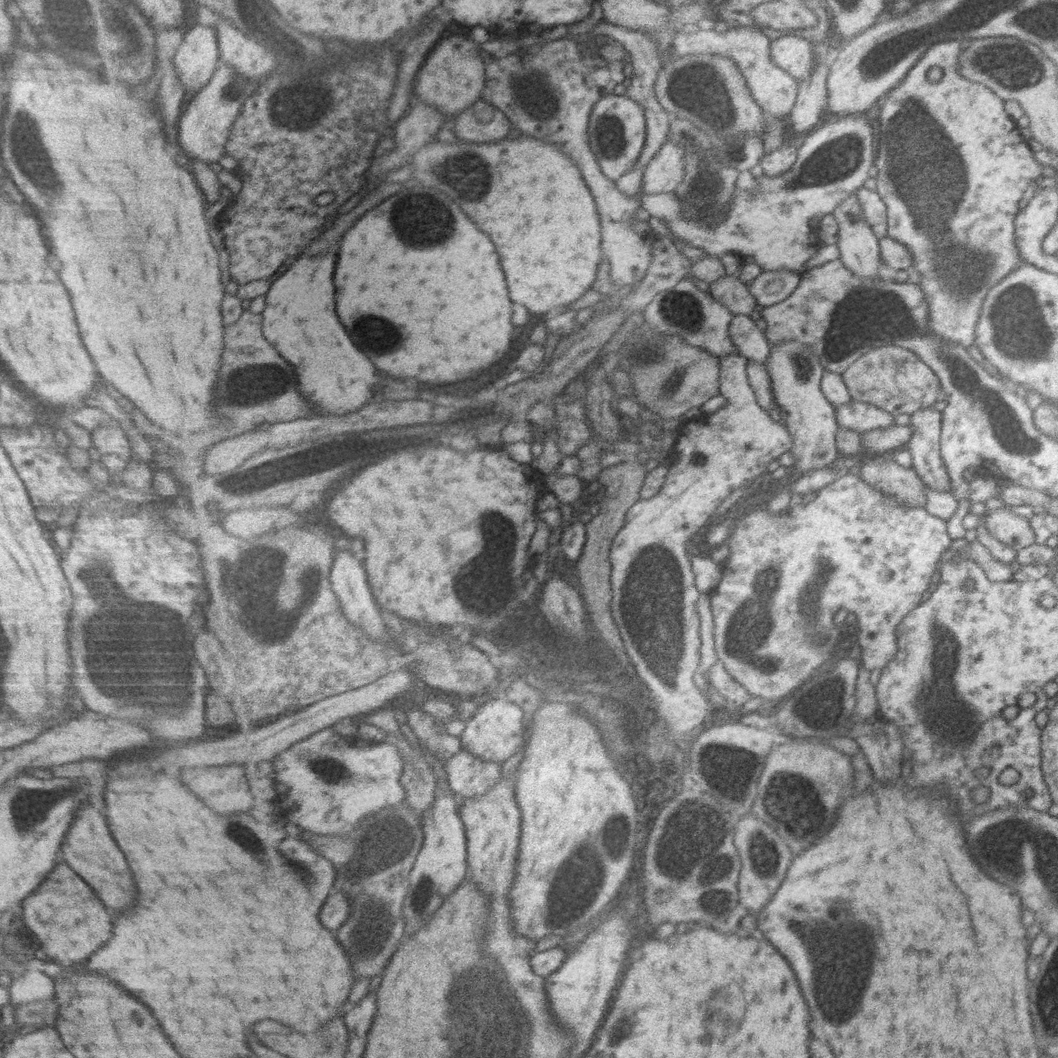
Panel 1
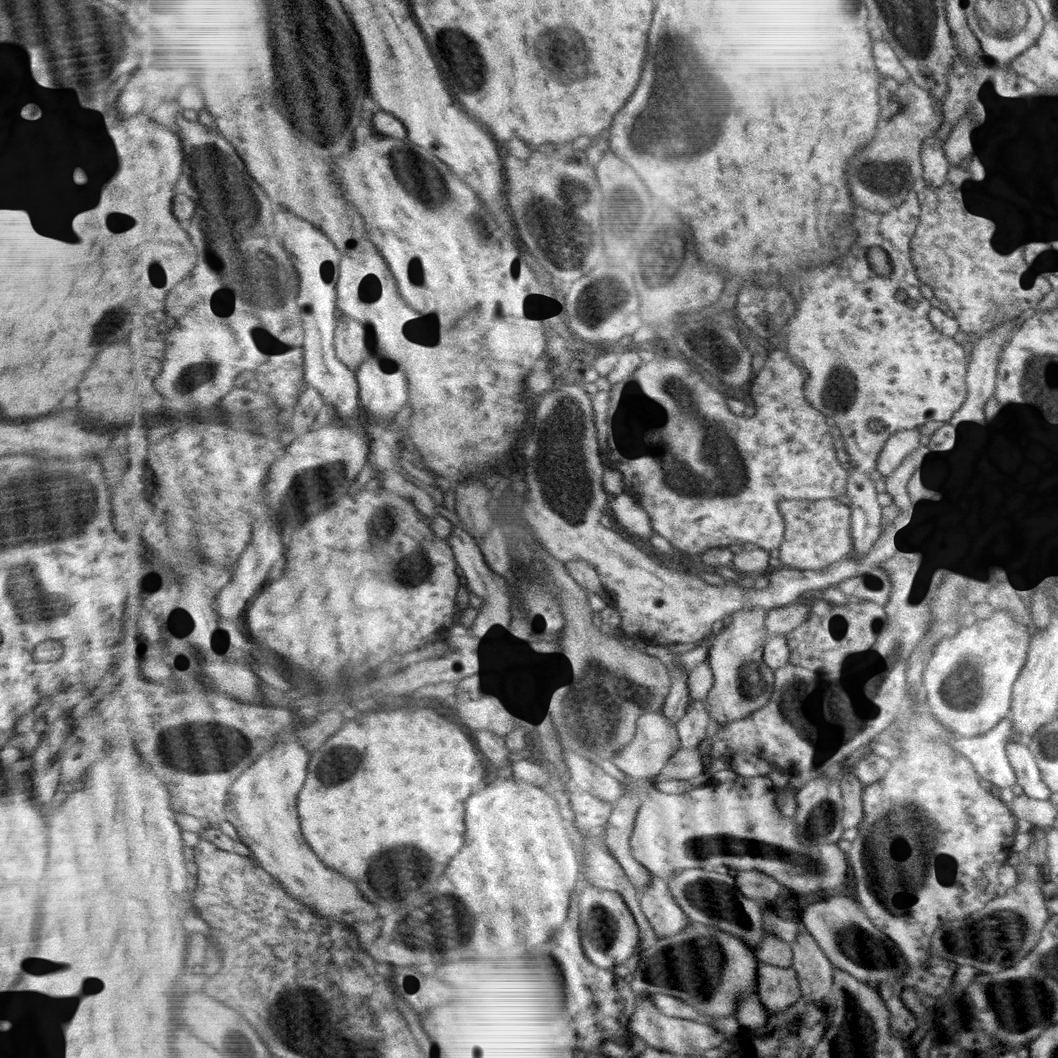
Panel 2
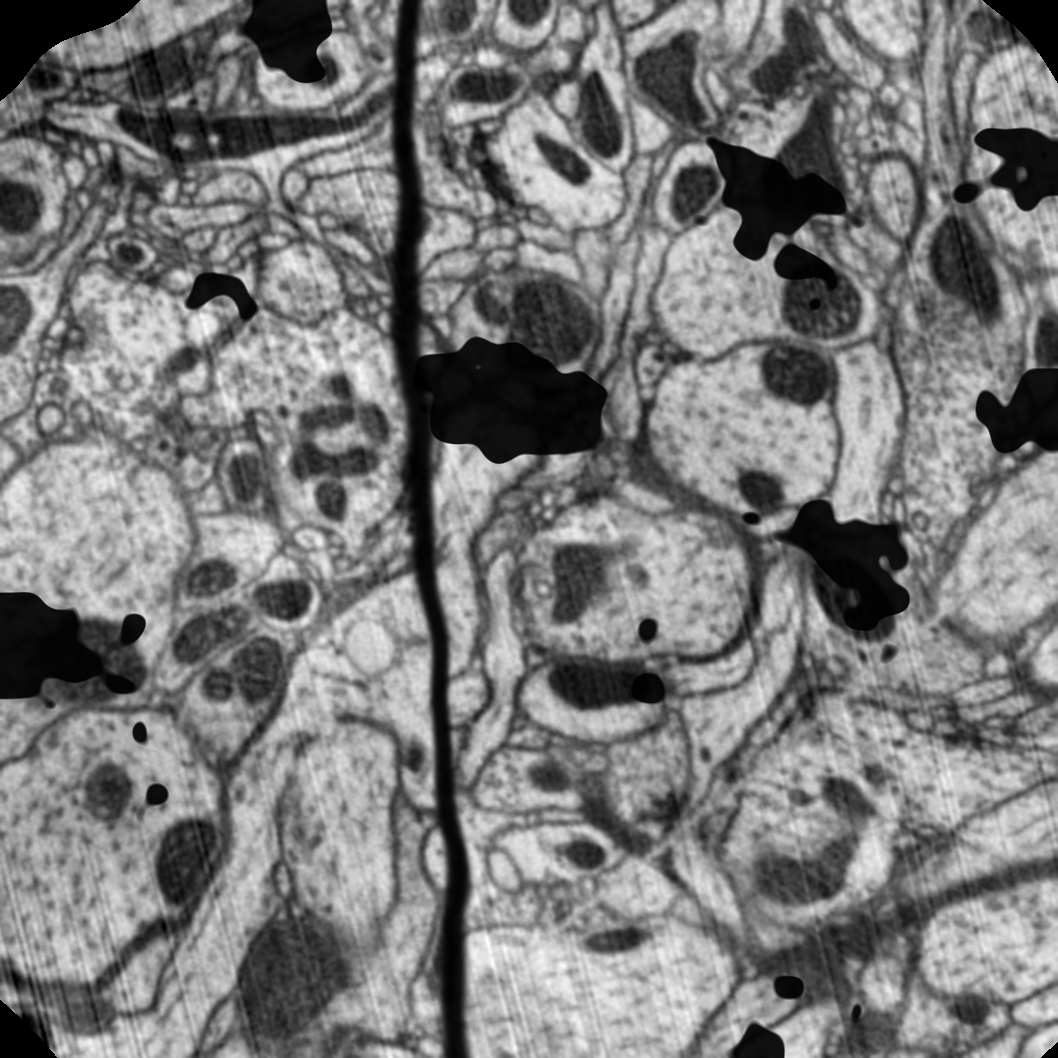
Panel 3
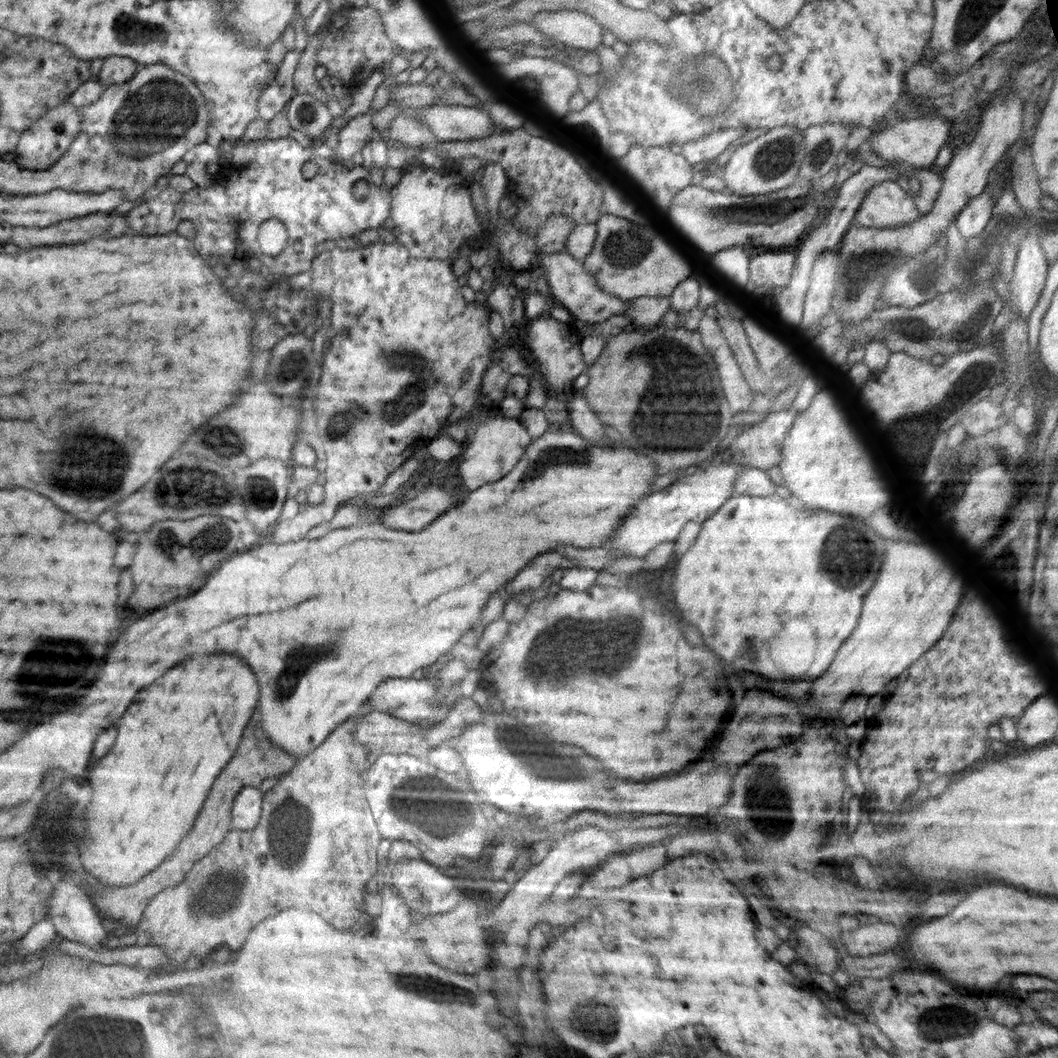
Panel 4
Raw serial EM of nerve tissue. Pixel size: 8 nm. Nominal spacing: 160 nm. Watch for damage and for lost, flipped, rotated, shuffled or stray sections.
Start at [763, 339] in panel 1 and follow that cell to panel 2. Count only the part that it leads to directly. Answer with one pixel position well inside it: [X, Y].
[692, 729]

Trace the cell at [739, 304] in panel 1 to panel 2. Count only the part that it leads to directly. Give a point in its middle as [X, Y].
[685, 764]

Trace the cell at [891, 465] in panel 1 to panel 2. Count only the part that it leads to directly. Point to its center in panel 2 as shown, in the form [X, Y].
[815, 533]

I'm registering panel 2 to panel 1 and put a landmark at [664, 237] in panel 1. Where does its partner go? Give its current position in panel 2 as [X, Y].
[635, 821]

